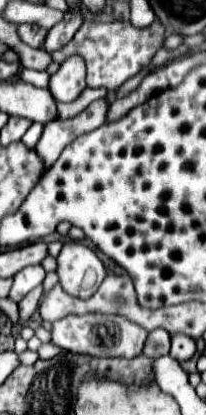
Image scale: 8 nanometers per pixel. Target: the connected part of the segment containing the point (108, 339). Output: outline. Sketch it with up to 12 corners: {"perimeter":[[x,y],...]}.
{"perimeter":[[112,313],[66,315],[52,343],[96,357],[136,357],[148,331]]}

